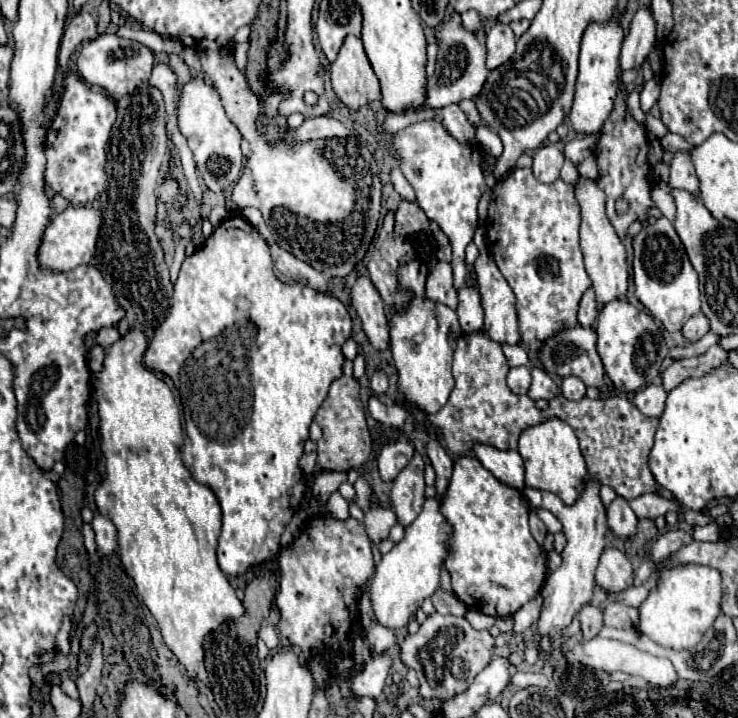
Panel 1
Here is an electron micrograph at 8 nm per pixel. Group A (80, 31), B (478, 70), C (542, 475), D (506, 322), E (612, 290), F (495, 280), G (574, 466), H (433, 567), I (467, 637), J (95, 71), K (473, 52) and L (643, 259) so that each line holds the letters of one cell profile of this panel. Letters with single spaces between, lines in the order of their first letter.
A
B K
C G
D F
E
H
I
J
L

